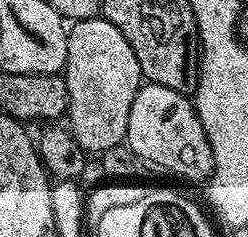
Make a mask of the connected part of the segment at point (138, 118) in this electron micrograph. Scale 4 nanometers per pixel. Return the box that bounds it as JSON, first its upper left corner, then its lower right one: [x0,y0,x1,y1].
[127,83,213,182]

